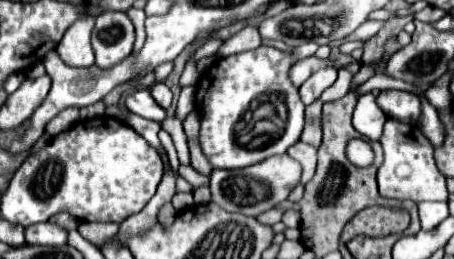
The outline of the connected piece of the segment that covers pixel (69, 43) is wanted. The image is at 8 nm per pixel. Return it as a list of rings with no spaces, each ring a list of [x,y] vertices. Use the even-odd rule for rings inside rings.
[[[93,17],[87,21],[77,21],[73,23],[61,43],[57,45],[59,57],[65,61],[69,67],[91,67],[95,63],[95,55],[91,49],[91,29],[93,29]]]

